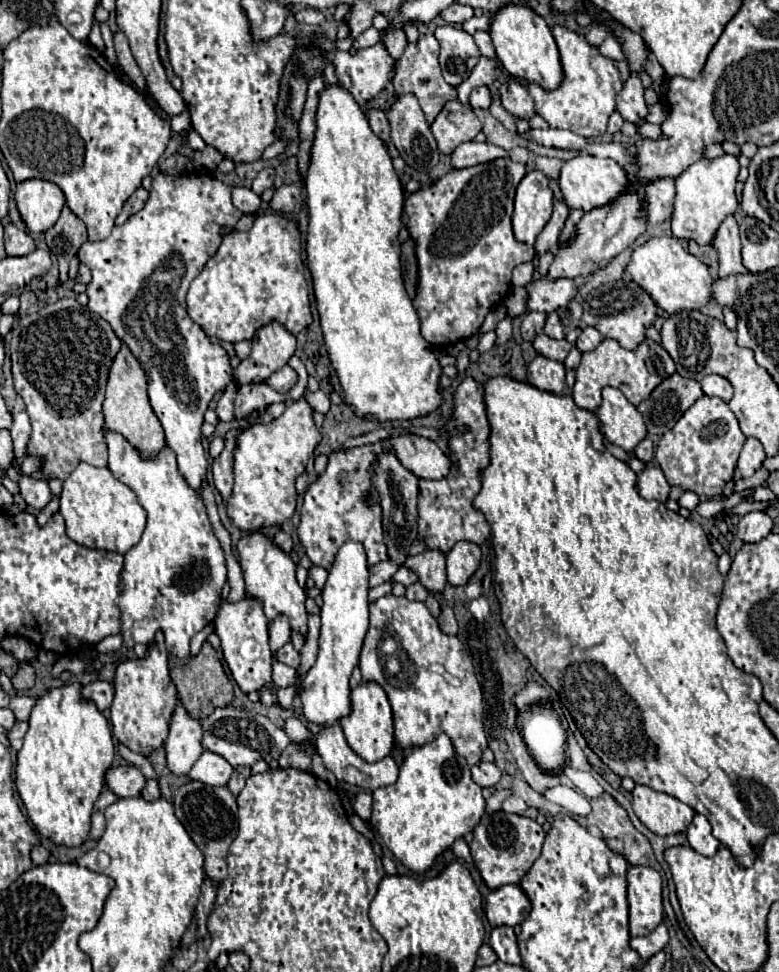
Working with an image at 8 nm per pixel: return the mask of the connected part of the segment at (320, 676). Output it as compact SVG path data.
M345 542L329 568L329 578L323 588L321 606L321 632L317 662L299 684L299 696L303 702L303 714L307 722L319 728L329 728L351 712L351 688L349 680L353 668L359 664L361 644L369 626L369 564L363 544Z

